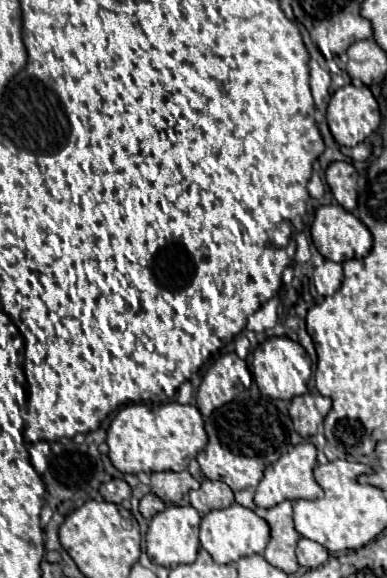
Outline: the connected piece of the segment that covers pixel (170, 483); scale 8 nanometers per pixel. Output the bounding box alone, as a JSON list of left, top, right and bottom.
[151,470,201,504]

